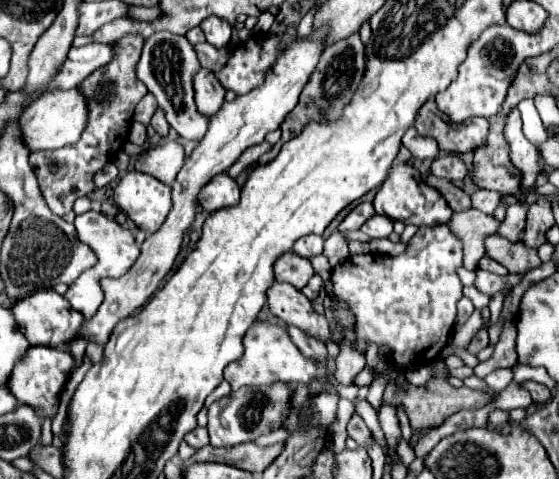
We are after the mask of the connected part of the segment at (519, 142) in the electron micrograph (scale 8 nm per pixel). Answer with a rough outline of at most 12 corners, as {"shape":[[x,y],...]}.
{"shape":[[518,110],[506,122],[510,160],[534,184],[538,150],[524,138]]}

